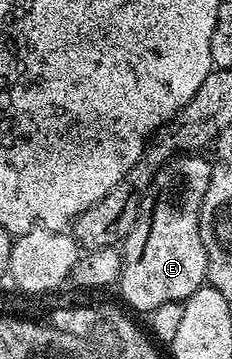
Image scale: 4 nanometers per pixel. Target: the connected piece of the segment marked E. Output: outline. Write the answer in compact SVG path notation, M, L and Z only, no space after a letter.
M181 153L157 170L153 184L139 203L137 222L123 240L121 252L121 277L119 288L125 298L124 306L137 311L152 313L159 305L168 302L184 304L185 300L207 283L207 249L203 249L201 236L201 202L207 193L212 162L201 153Z

